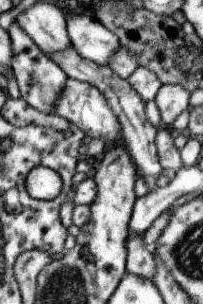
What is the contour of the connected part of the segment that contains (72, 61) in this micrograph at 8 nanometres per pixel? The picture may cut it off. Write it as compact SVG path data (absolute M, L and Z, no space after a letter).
M69 46L60 52L53 52L47 55L52 62L55 62L68 78L79 80L96 87L103 95L112 112L116 115L121 126L121 135L123 143L127 147L127 151L133 160L135 169L148 186L148 192L154 192L159 189L158 178L162 174L155 138L157 130L146 120L145 103L138 93L130 86L126 79L119 77L108 66L100 66L92 61L84 59L78 54L78 51L73 46Z

